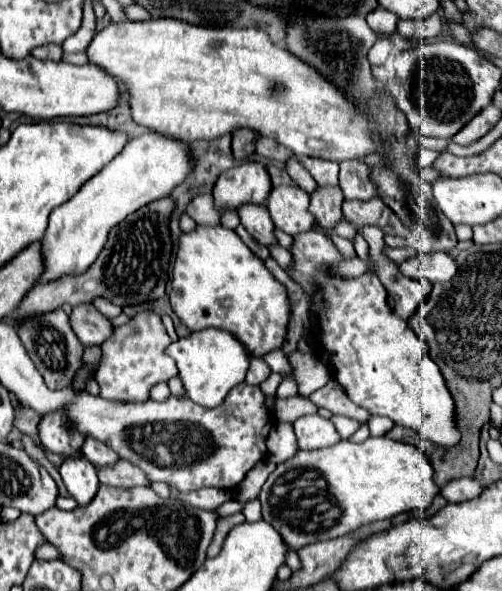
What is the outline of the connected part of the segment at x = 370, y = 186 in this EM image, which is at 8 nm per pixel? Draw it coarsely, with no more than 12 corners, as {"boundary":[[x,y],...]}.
{"boundary":[[340,162],[340,188],[346,200],[376,196],[372,166]]}

